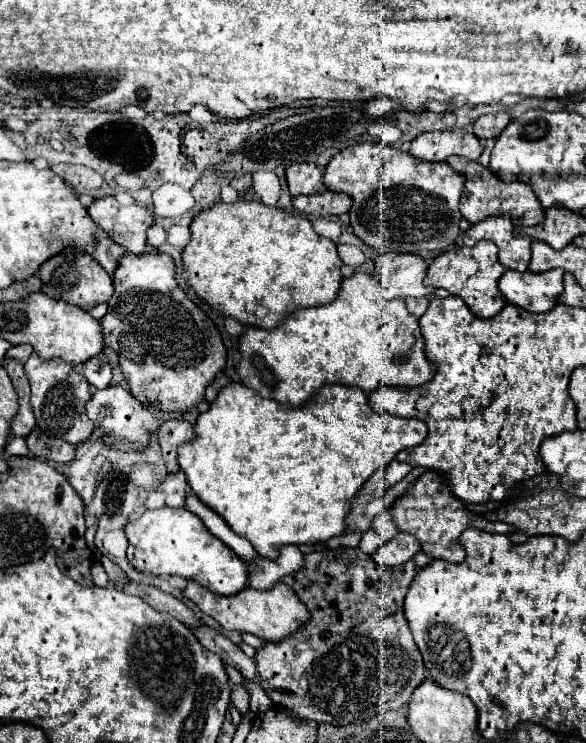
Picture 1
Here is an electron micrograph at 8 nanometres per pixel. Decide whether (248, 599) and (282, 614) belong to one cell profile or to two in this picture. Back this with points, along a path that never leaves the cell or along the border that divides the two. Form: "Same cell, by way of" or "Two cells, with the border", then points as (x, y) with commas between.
Same cell, by way of (277, 618)

